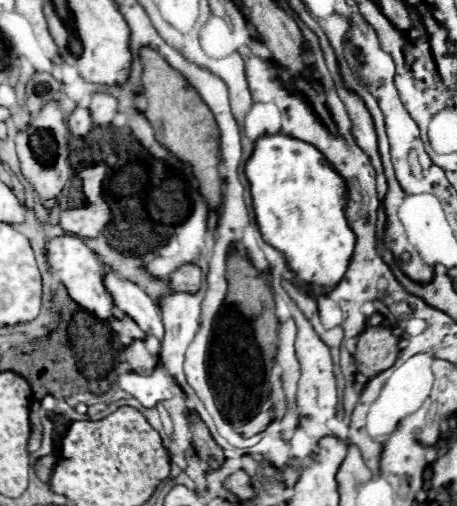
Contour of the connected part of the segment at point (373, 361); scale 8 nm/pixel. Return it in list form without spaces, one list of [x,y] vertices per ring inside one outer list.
[[[368,326],[364,332],[358,334],[354,354],[356,368],[372,378],[378,372],[390,368],[396,362],[398,352],[398,338],[390,332],[388,326]]]

